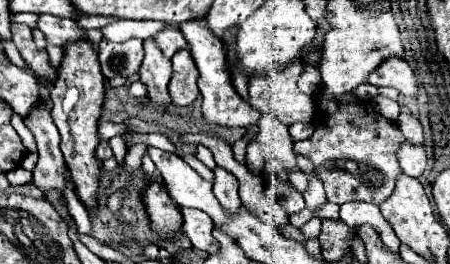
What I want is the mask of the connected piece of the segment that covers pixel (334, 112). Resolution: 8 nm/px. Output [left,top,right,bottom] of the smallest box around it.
[294,91,406,203]

